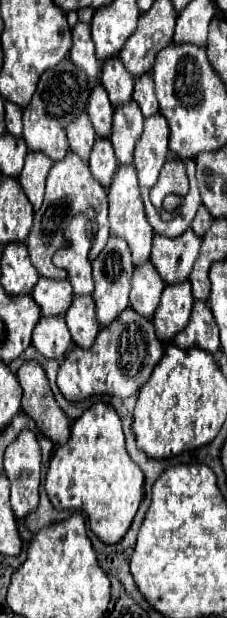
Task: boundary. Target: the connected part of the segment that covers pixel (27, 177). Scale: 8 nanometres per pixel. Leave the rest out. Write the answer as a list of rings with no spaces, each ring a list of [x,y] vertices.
[[[30,151],[26,155],[26,165],[24,165],[18,181],[24,187],[24,193],[26,193],[28,201],[32,203],[34,211],[42,205],[44,185],[46,185],[46,177],[48,177],[50,167],[52,167],[52,161],[48,157],[44,157],[42,153]]]

